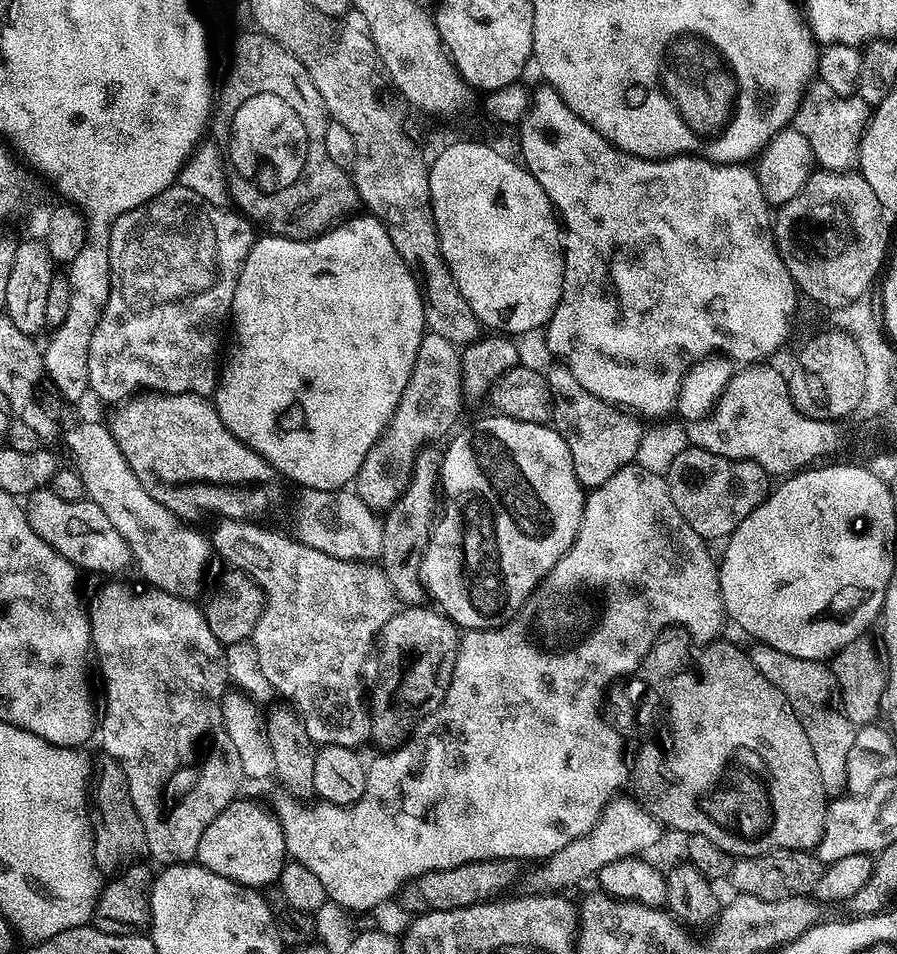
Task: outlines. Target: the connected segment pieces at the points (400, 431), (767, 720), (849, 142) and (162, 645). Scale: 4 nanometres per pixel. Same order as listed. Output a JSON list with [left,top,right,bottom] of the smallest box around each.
[[354,331,466,510],[630,628,830,850],[791,82,870,172],[87,583,246,866]]

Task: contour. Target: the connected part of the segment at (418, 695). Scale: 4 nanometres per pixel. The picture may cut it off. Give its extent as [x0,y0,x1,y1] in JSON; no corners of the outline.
[370,606,462,750]

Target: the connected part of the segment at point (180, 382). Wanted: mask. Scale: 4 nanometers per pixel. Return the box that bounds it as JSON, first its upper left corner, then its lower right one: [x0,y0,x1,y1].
[88,186,258,406]

